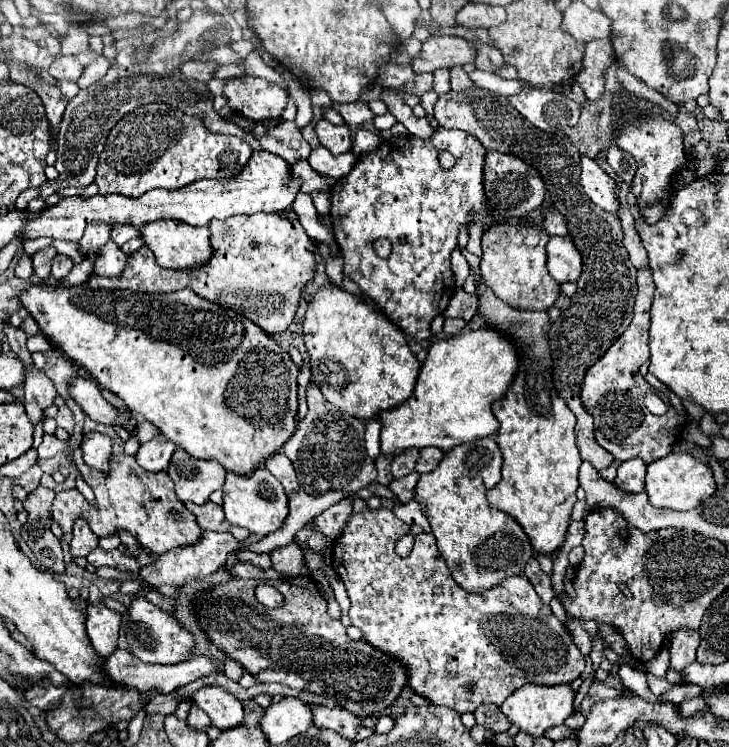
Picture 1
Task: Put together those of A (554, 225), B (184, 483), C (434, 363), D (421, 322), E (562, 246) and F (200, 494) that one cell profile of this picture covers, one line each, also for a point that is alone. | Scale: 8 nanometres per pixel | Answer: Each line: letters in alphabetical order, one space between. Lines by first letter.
A
B F
C
D
E

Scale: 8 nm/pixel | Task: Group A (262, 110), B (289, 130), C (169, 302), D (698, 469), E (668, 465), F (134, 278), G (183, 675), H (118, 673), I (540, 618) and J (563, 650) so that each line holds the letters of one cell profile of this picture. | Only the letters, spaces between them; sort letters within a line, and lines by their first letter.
A
B
C
D E
F
G H
I J

